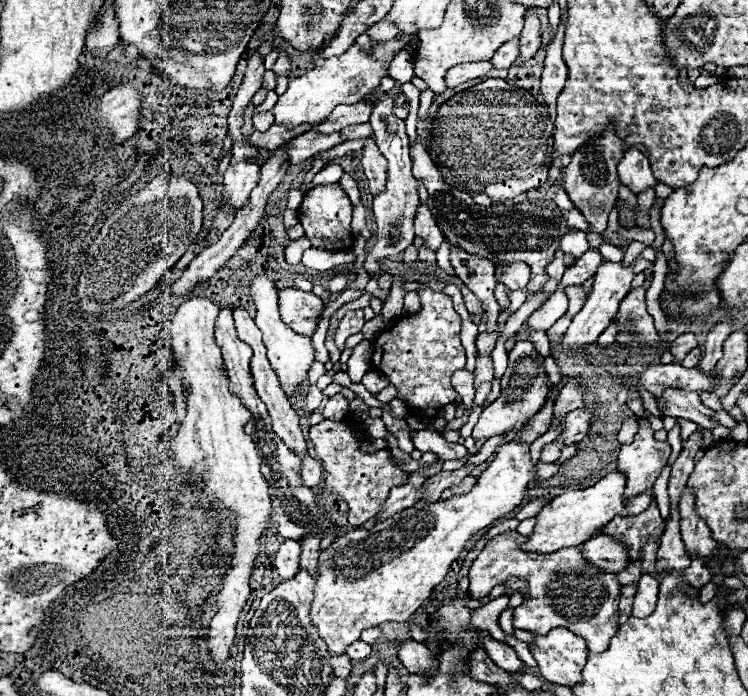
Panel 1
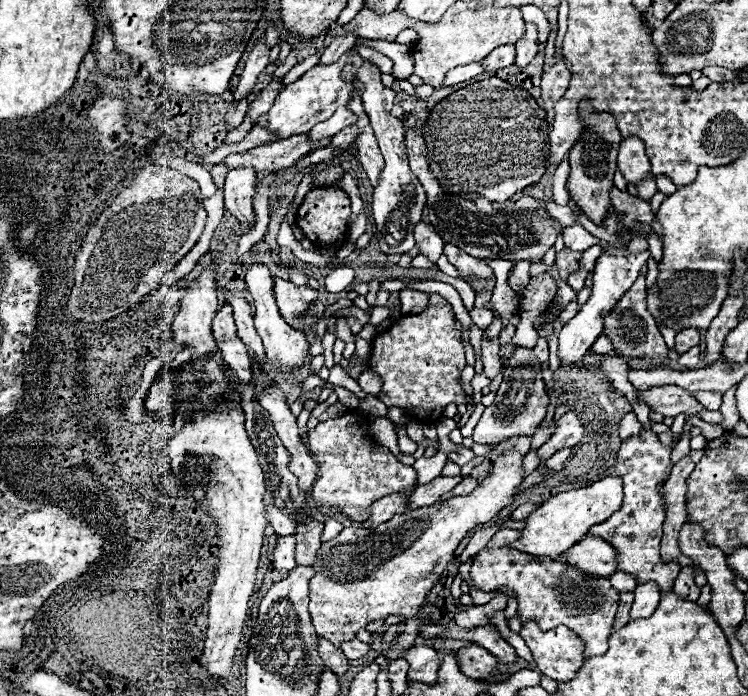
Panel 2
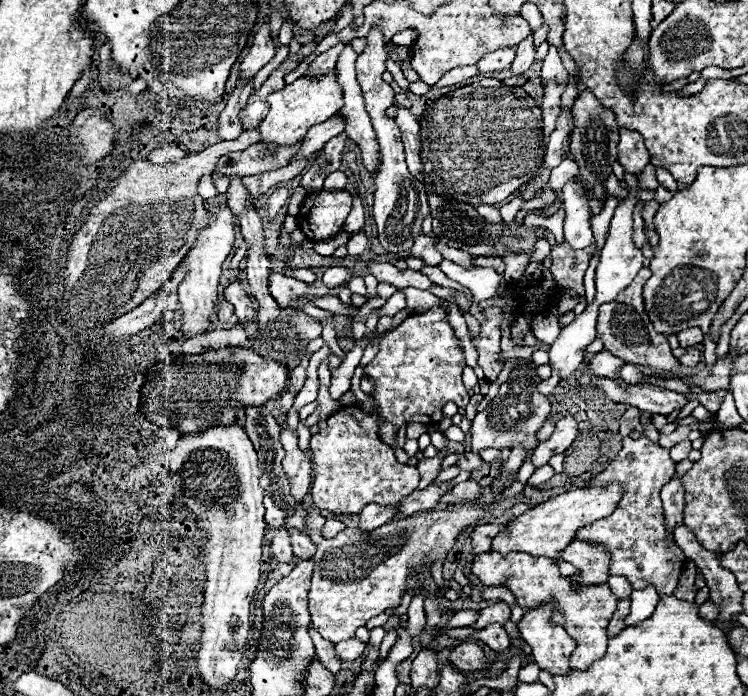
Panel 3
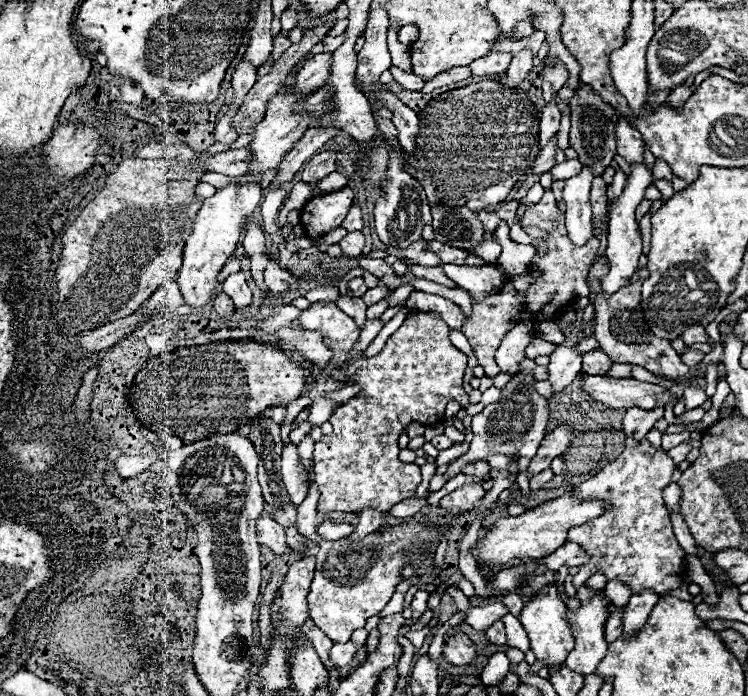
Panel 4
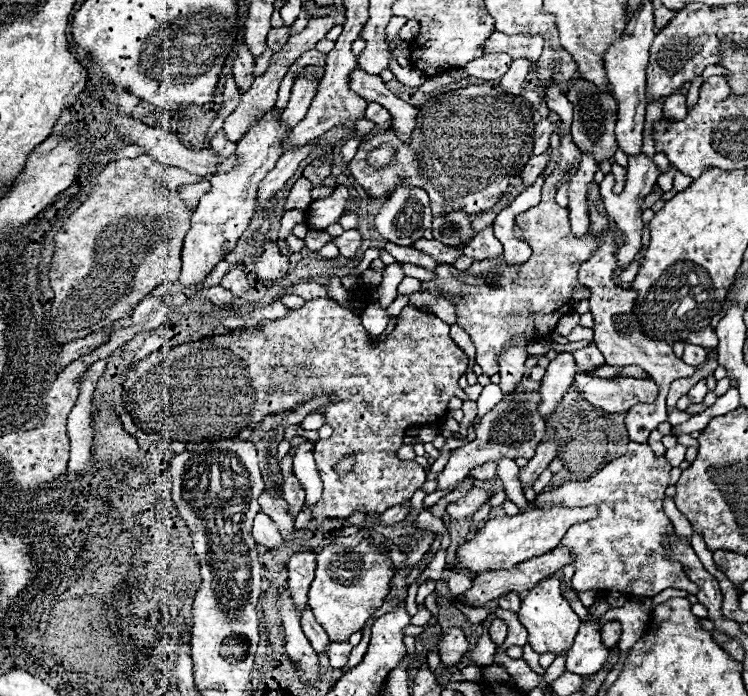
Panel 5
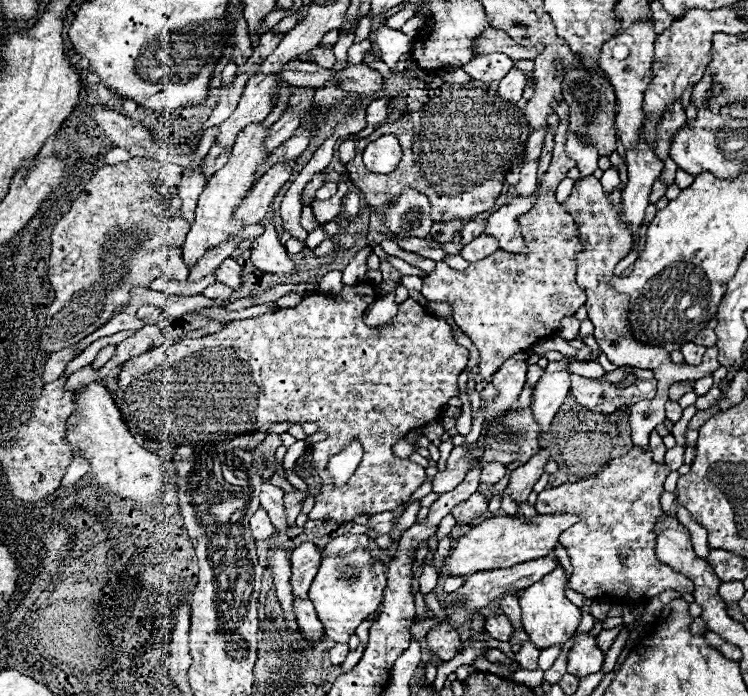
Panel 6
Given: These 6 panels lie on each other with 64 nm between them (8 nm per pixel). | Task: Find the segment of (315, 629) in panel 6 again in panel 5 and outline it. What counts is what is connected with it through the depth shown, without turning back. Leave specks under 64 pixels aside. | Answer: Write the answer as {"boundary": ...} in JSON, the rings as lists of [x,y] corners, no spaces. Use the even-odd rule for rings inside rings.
{"boundary":[[[306,608],[306,610],[302,612],[302,620],[300,620],[300,622],[302,622],[302,630],[304,630],[306,638],[312,642],[314,650],[316,650],[316,652],[324,652],[324,648],[330,644],[330,640],[328,640],[328,636],[326,636],[326,632],[322,630],[322,626],[316,624],[310,608]]]}

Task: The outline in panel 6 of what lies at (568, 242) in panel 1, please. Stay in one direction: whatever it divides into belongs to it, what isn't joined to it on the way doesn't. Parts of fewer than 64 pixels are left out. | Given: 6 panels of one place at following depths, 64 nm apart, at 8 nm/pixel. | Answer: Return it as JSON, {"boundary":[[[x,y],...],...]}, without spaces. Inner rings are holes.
{"boundary":[[[568,132],[566,136],[566,150],[568,150],[568,156],[572,160],[576,160],[576,166],[580,170],[580,178],[586,178],[586,176],[592,176],[594,170],[598,168],[598,150],[594,146],[584,146],[584,142]]]}

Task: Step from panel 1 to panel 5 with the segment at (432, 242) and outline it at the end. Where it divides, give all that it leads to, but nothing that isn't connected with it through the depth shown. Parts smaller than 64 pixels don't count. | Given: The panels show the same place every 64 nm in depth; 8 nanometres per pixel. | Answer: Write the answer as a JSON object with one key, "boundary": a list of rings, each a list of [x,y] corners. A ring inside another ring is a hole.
{"boundary":[[[386,242],[384,250],[390,252],[396,258],[396,262],[402,262],[402,264],[416,264],[416,266],[422,266],[422,268],[428,268],[428,270],[434,270],[436,264],[438,264],[432,256],[422,254],[416,248],[402,248],[402,246],[396,246],[392,242]]]}

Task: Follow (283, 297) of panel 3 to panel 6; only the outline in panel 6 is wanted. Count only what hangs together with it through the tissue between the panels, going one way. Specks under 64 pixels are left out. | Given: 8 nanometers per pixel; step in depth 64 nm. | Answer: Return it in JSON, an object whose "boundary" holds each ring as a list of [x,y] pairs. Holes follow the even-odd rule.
{"boundary":[[[270,220],[264,222],[264,234],[254,240],[250,258],[252,258],[252,264],[262,274],[292,272],[292,260],[288,258],[286,248],[280,244],[280,238],[278,238]]]}

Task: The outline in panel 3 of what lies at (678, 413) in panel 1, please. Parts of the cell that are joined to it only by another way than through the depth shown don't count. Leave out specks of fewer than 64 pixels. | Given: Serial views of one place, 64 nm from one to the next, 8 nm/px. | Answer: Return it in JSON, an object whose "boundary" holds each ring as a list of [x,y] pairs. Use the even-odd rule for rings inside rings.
{"boundary":[[[598,378],[598,388],[614,402],[624,402],[630,406],[636,406],[650,414],[672,414],[674,410],[682,410],[688,404],[686,394],[666,390],[652,384],[636,384],[620,388],[610,378]]]}

